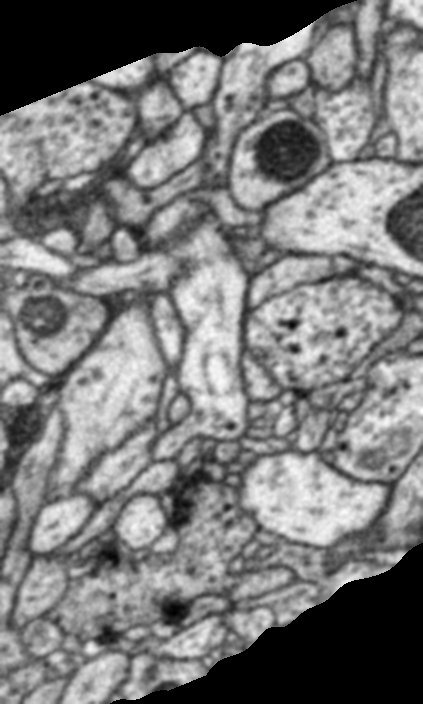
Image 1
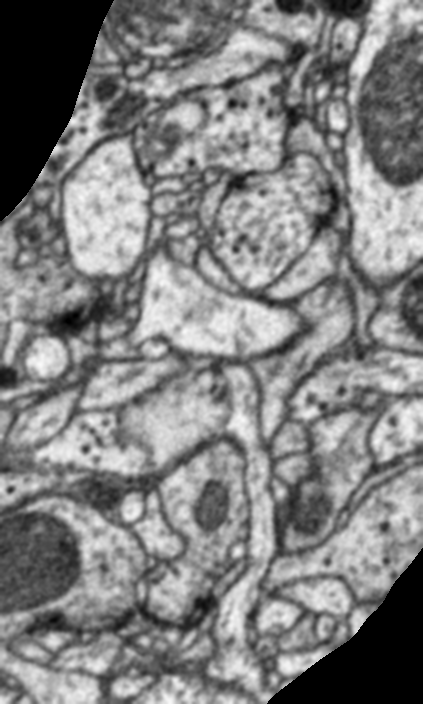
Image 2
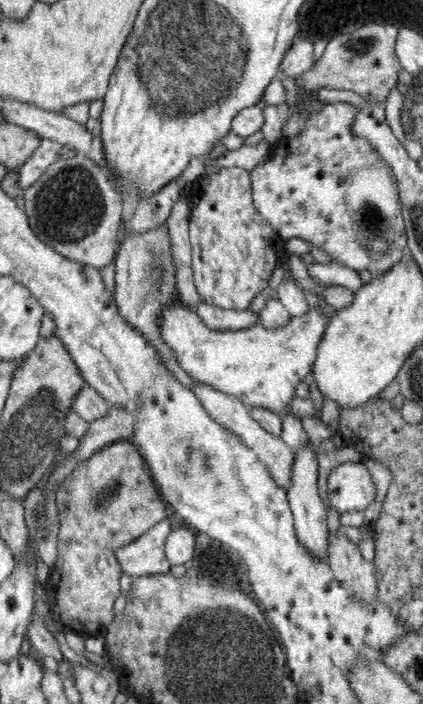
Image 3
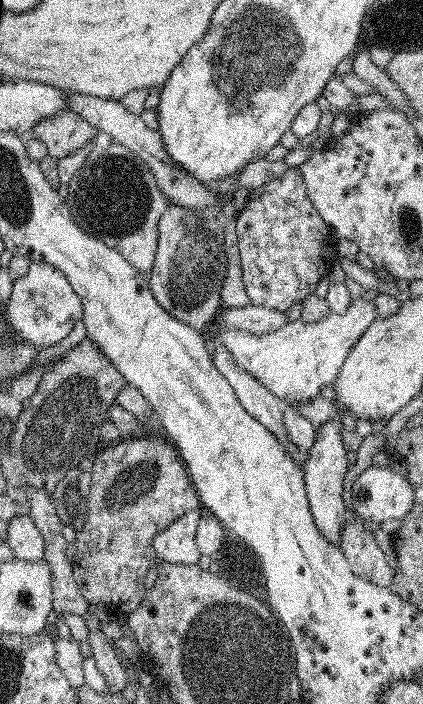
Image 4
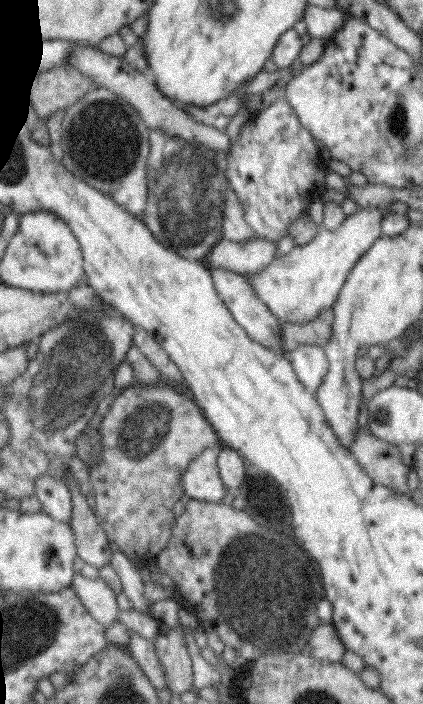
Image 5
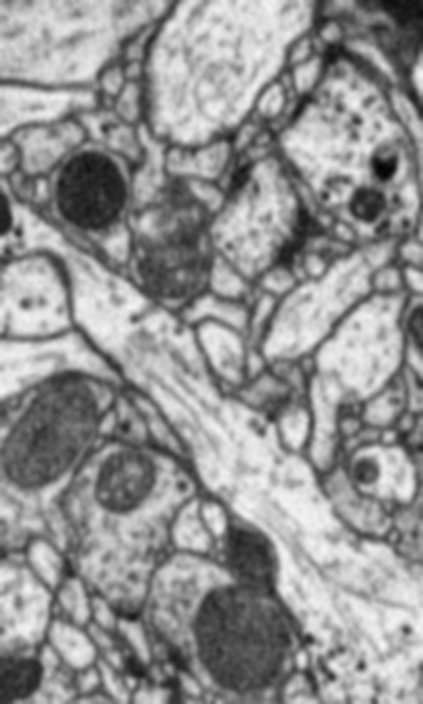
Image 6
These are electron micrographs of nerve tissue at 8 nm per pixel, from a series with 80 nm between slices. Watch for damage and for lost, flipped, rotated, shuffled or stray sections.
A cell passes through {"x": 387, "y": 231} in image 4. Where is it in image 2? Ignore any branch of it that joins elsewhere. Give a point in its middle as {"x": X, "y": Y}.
{"x": 237, "y": 128}

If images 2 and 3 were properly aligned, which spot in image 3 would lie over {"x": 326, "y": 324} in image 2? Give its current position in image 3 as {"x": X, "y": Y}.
{"x": 133, "y": 279}

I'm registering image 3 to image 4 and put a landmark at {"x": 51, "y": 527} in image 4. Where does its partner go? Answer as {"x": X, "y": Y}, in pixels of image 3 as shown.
{"x": 23, "y": 549}

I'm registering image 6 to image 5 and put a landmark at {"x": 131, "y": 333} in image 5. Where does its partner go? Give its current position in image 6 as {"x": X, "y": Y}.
{"x": 114, "y": 384}

